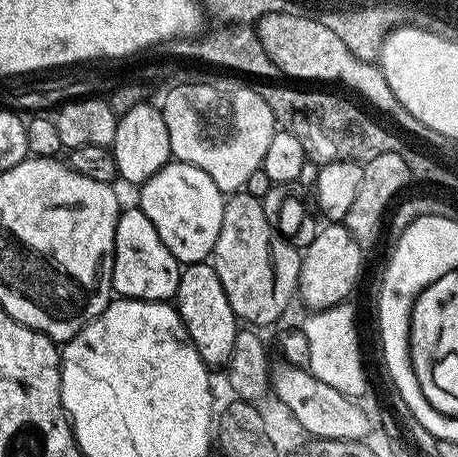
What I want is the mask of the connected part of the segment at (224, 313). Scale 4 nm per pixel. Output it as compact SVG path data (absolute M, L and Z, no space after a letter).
M212 262L182 266L175 306L181 315L181 326L187 329L189 339L206 367L224 368L231 357L231 349L235 349L239 320L231 309L231 301L227 301L227 293L223 293L223 281L219 281L219 273L215 273Z

